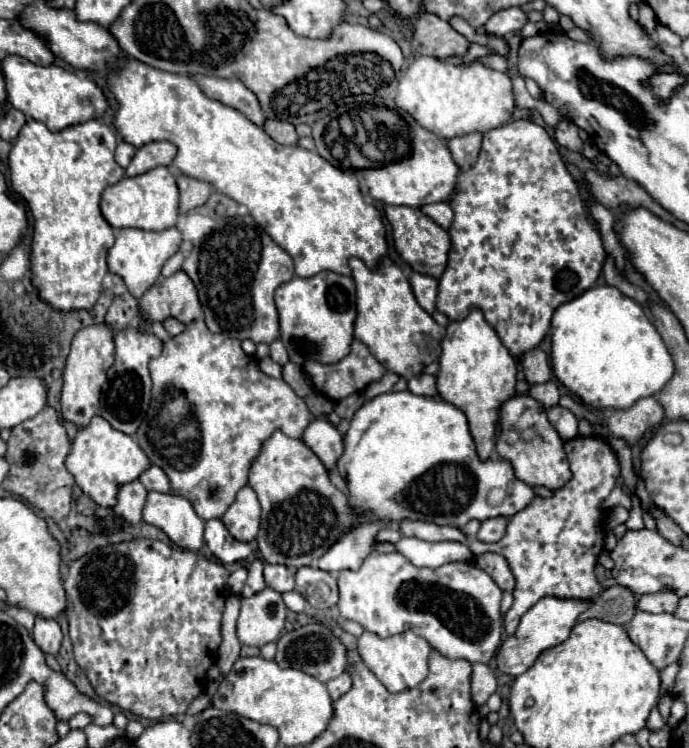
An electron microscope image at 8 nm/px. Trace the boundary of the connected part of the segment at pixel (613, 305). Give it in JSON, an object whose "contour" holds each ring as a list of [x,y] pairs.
{"contour":[[[611,285],[591,287],[579,297],[557,307],[551,321],[551,341],[553,347],[550,359],[554,375],[557,375],[557,379],[567,389],[571,389],[575,395],[579,395],[585,403],[589,403],[595,409],[607,409],[607,407],[627,409],[637,399],[661,391],[661,387],[673,375],[673,359],[661,335],[647,319],[645,309]]]}

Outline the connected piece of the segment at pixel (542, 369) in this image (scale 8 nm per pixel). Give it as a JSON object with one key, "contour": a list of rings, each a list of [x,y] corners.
{"contour":[[[533,349],[523,355],[523,371],[525,371],[525,377],[531,385],[547,383],[551,379],[549,359],[541,349]]]}

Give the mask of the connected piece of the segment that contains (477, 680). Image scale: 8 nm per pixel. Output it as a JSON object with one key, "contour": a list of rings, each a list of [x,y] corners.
{"contour":[[[475,663],[473,665],[473,679],[471,679],[471,695],[477,707],[481,707],[489,695],[493,695],[497,691],[497,679],[493,675],[493,671],[487,665]]]}

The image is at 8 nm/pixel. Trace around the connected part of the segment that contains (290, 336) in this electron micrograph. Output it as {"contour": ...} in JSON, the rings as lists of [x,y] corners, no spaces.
{"contour":[[[321,271],[315,277],[293,277],[275,291],[275,305],[281,321],[281,341],[289,353],[289,361],[303,367],[305,361],[339,363],[349,355],[355,339],[355,281],[333,271]]]}

